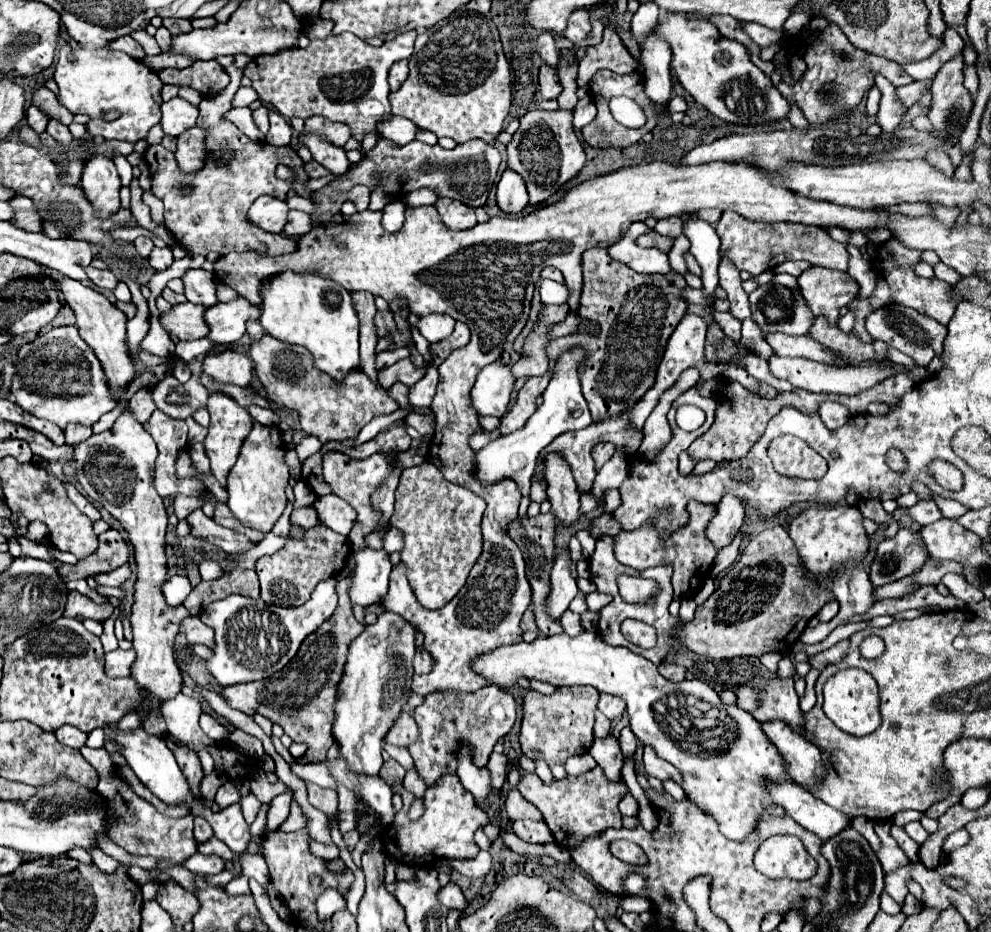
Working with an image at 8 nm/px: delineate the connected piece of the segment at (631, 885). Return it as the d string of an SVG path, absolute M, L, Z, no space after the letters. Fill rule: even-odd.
M630 874L628 878L626 878L626 888L634 894L634 892L644 892L644 888L646 888L646 880L640 876L640 874Z

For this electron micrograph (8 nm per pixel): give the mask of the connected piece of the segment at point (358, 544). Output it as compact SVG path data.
M328 452L324 456L324 478L330 484L332 492L344 498L358 512L358 520L348 534L352 548L364 548L364 536L370 534L380 520L380 512L370 506L370 496L382 484L382 480L386 480L388 470L390 470L388 458L382 454L374 454L366 460L350 460L346 454L340 454L340 452Z

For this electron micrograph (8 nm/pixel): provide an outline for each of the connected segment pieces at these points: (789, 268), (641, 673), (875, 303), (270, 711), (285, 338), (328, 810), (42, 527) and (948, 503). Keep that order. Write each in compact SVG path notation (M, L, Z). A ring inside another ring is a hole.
M786 260L786 262L782 262L782 264L778 264L776 268L774 268L774 272L786 272L786 274L790 274L790 276L800 276L806 268L808 268L810 264L808 262L794 262L794 260Z
M582 632L578 636L568 634L554 634L554 636L538 636L534 642L518 642L510 646L502 646L490 654L478 656L474 660L474 670L480 672L486 680L500 688L510 688L516 684L520 676L534 678L540 682L548 682L554 686L592 686L598 692L608 692L622 696L626 702L626 710L630 716L630 728L636 734L636 738L642 744L654 746L660 758L674 764L682 774L682 788L690 800L694 800L702 810L712 814L716 822L720 824L720 830L726 832L732 840L744 840L758 824L760 814L766 810L768 804L780 804L784 806L786 814L792 816L802 828L816 834L822 840L828 840L830 836L836 836L850 824L852 820L838 812L836 808L824 804L822 800L808 794L804 788L790 782L790 776L782 764L782 758L778 756L778 750L768 742L766 734L760 728L760 722L754 720L754 716L746 710L740 710L738 706L726 706L720 696L700 680L684 680L684 682L670 682L664 676L658 674L658 668L646 660L644 656L638 656L630 652L628 648L614 648L606 644L596 632Z
M892 236L888 242L884 242L882 246L882 254L886 256L878 256L878 262L876 262L876 290L872 292L870 298L862 298L860 294L854 296L854 300L846 306L848 310L852 310L856 314L856 324L852 328L854 334L858 334L858 338L866 344L870 344L870 336L866 332L866 316L870 312L876 312L878 308L884 308L884 306L890 306L890 304L900 304L900 306L908 306L908 308L914 308L918 312L924 312L928 314L930 318L938 320L940 324L948 324L954 316L954 304L958 304L956 300L950 302L948 298L948 290L950 286L946 282L938 280L936 277L931 279L920 278L916 276L914 272L914 266L920 262L920 250L912 250L912 248L906 248L896 236ZM890 258L892 258L892 266L890 266Z
M344 578L338 582L338 606L334 614L314 632L310 634L298 654L286 664L280 672L266 680L232 684L224 686L220 694L234 708L248 716L260 714L270 722L276 722L284 728L284 732L294 740L308 746L306 756L314 756L320 762L326 760L326 752L334 742L332 722L334 722L334 702L338 696L338 684L344 674L346 654L350 642L362 634L364 626L356 622L352 614L352 604L348 600L348 586L352 578ZM308 726L308 728L306 728Z
M284 272L266 280L262 298L260 324L268 336L286 344L304 346L312 354L314 366L338 384L360 366L358 318L352 308L350 292L340 284L318 274Z
M306 782L306 790L308 790L308 800L314 808L322 810L324 814L336 814L336 806L338 806L336 788L322 788L318 784Z
M35 520L30 522L26 538L32 541L40 542L48 534L49 530L47 526L43 522Z
M934 496L934 502L938 504L938 508L942 510L942 514L946 518L958 518L958 516L962 516L962 514L966 514L970 510L964 504L958 504L956 500L944 500L940 496Z

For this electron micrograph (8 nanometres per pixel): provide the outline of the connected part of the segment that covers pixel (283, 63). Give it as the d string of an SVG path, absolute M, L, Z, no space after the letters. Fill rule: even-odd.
M410 30L410 32L404 32L402 36L396 36L390 42L384 42L380 48L374 48L374 46L368 46L364 40L360 40L358 36L354 36L352 32L342 32L338 36L331 34L326 40L312 40L308 48L292 48L274 56L258 56L250 60L244 74L252 80L252 88L258 92L260 100L266 106L272 106L274 110L278 110L288 120L290 118L306 120L310 116L322 116L330 122L344 122L352 130L352 138L358 140L360 144L358 150L362 152L364 136L368 132L380 136L378 124L392 118L392 110L388 102L388 94L390 94L388 70L394 62L412 56L416 36L418 34Z

